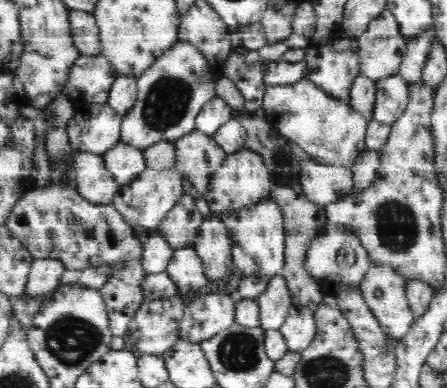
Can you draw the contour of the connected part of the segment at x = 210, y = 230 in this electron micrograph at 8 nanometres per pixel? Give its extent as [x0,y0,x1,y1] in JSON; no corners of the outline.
[192,217,234,279]

